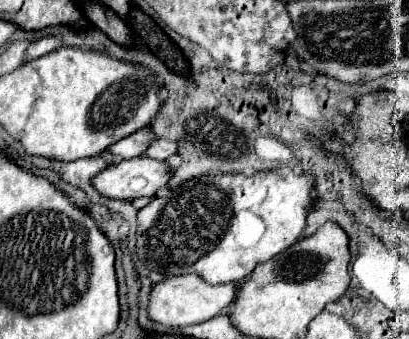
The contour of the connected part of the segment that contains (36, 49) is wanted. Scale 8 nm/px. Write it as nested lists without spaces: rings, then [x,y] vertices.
[[[45,36],[45,38],[41,38],[41,40],[37,40],[37,42],[33,42],[33,44],[29,46],[29,52],[25,52],[25,58],[27,58],[27,60],[41,58],[41,56],[45,56],[45,54],[49,54],[49,52],[61,48],[61,46],[63,46],[61,36]]]

